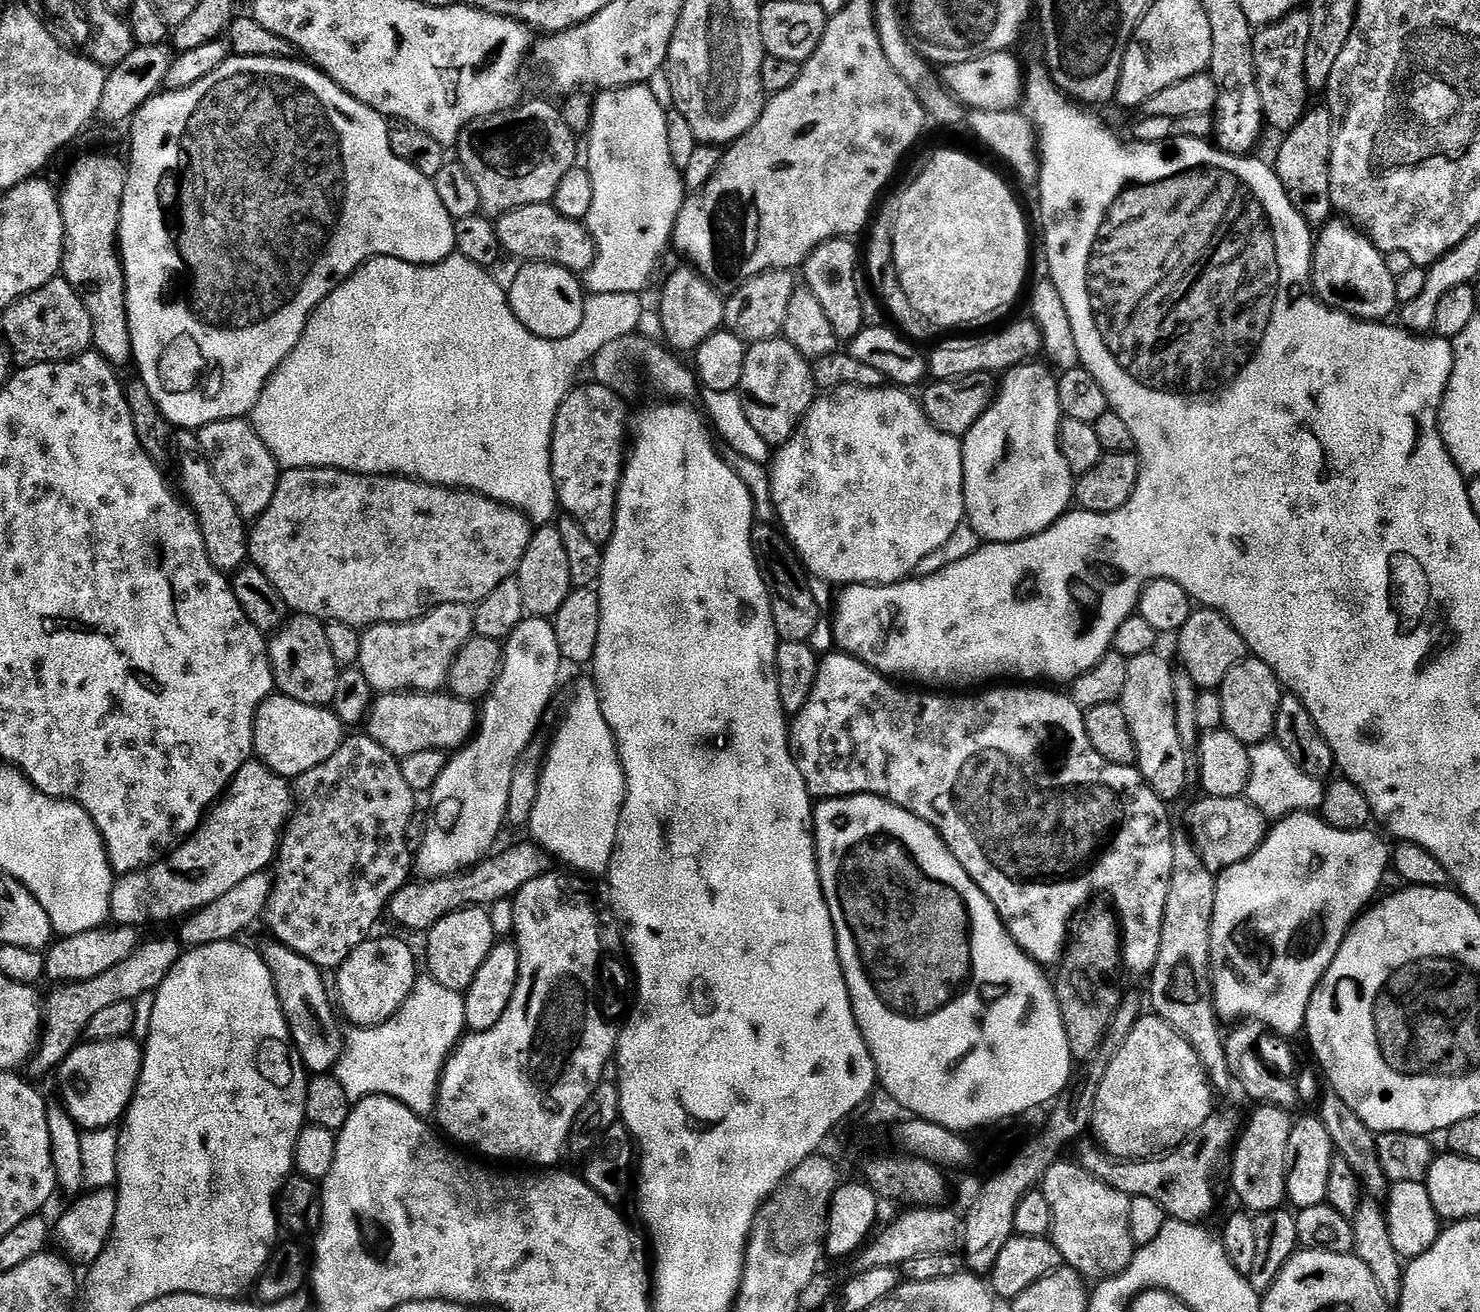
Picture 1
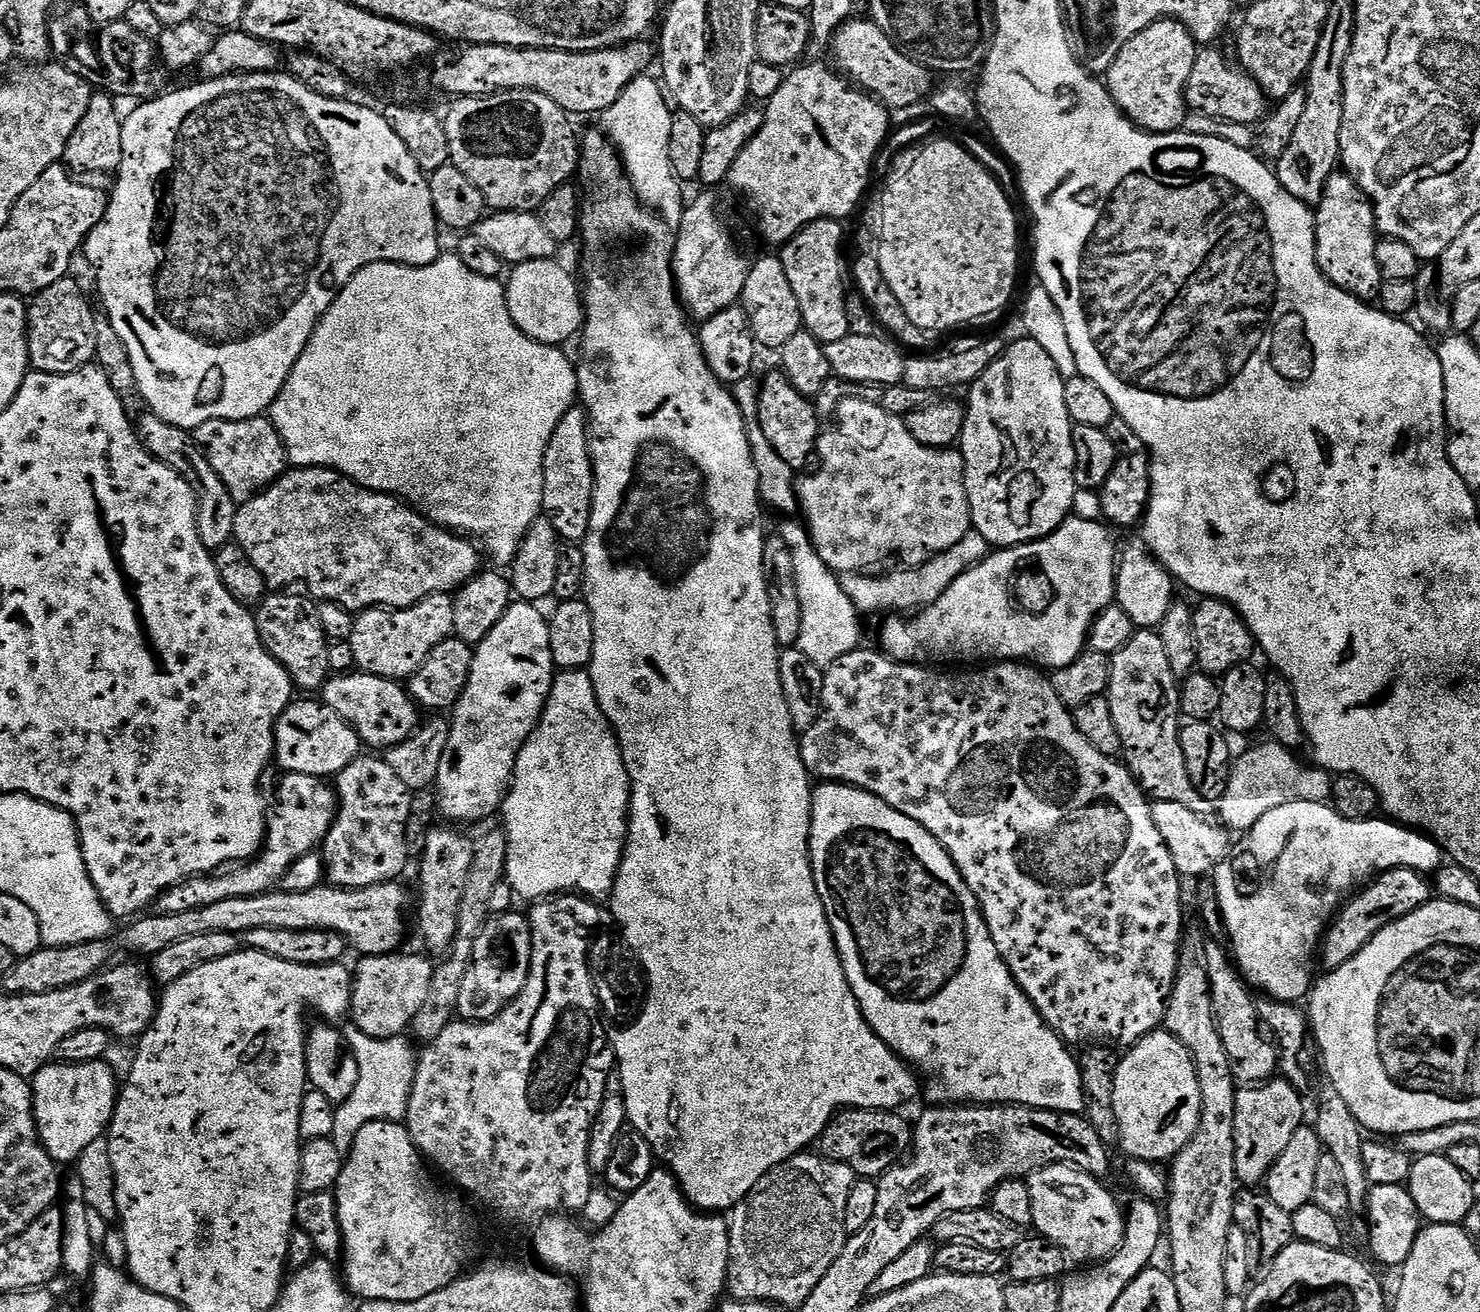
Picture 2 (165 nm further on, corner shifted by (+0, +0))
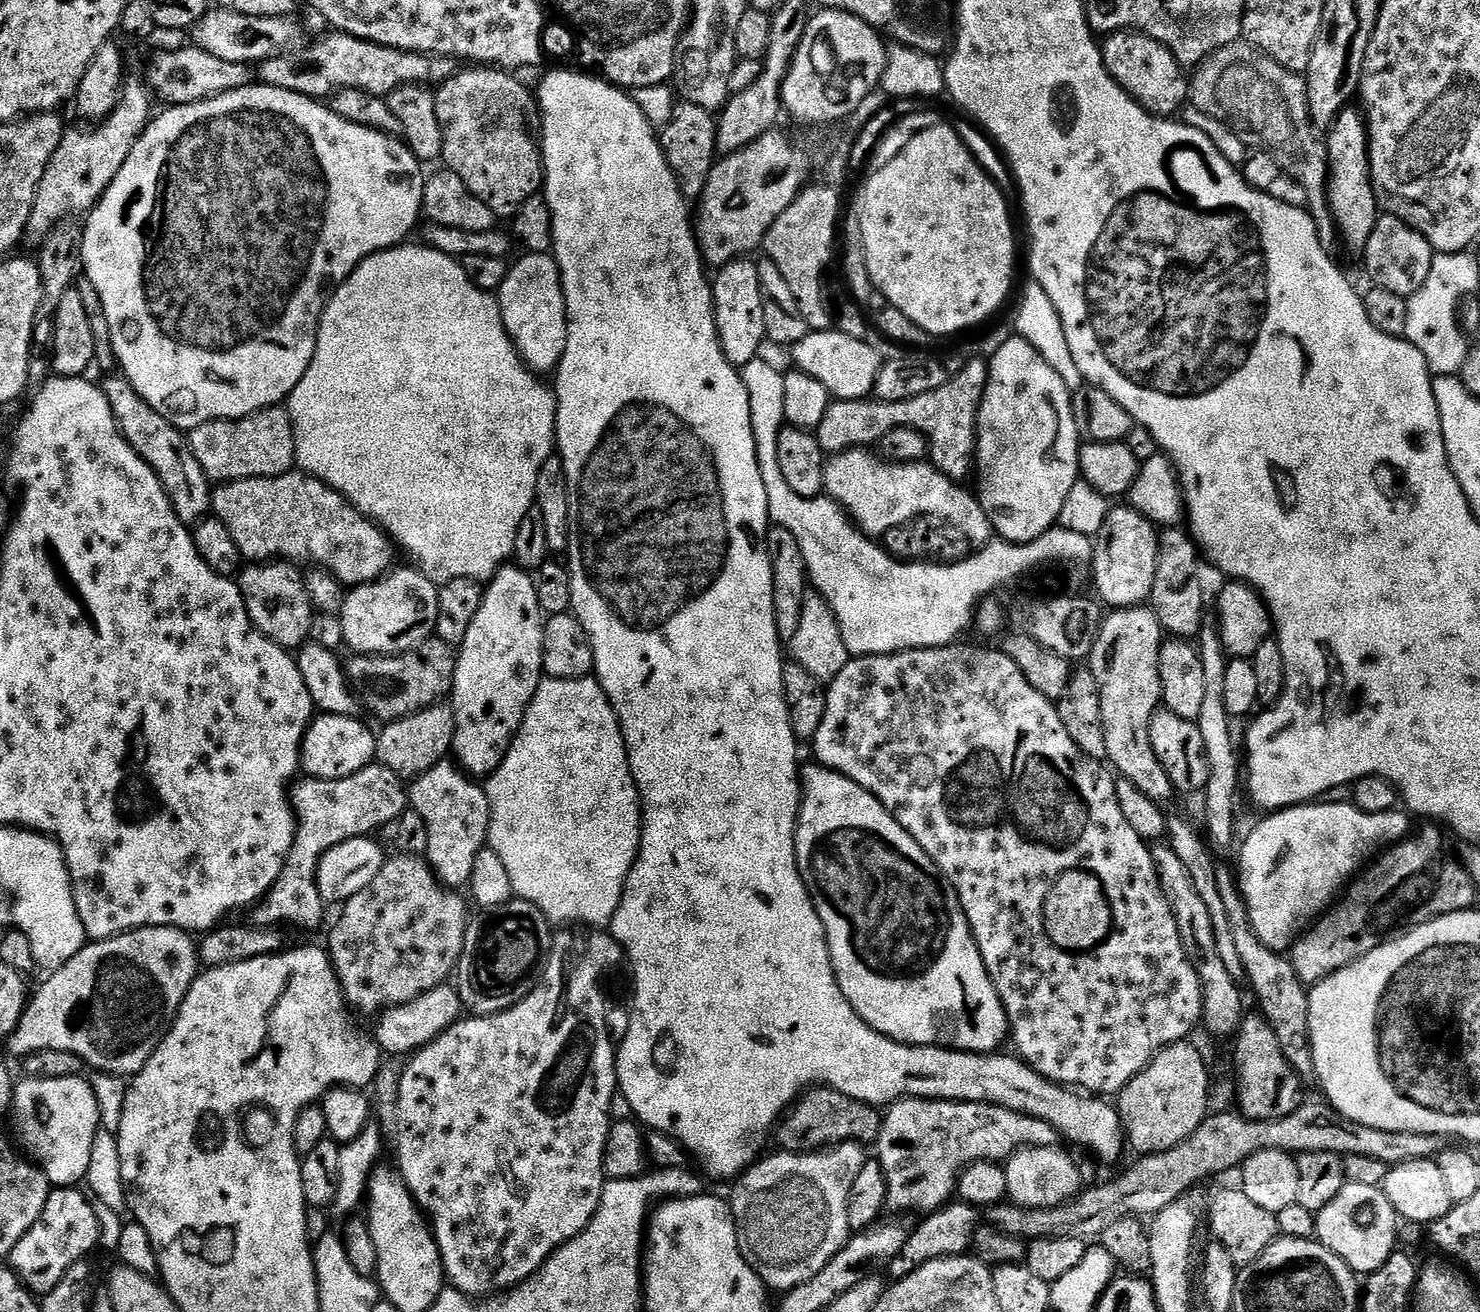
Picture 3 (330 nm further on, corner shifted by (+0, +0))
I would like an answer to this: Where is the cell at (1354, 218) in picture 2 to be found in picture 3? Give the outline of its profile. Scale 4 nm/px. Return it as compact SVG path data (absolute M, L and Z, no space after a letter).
M1349 106L1338 114L1326 132L1328 145L1328 208L1336 220L1343 247L1356 254L1363 253L1370 234L1374 234L1378 205L1372 185L1370 154L1368 153L1368 121L1359 107Z

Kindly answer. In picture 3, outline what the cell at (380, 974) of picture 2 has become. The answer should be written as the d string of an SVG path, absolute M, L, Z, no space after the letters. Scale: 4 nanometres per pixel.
M451 983L439 984L434 990L400 1004L396 1008L387 1008L379 1013L374 1031L374 1039L380 1046L381 1053L389 1057L407 1057L426 1047L431 1040L436 1040L451 1024L461 1019L462 1005L460 993Z

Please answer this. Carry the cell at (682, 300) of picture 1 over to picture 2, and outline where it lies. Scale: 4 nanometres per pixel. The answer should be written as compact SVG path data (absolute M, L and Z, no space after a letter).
M712 190L701 191L696 201L689 203L682 214L682 222L678 226L678 235L674 240L674 255L672 258L672 274L676 278L676 294L684 311L693 321L703 322L722 314L722 310L737 307L738 301L743 297L748 269L749 257L744 257L736 249L736 240L728 229L726 221L720 217L720 204L716 201L717 193Z

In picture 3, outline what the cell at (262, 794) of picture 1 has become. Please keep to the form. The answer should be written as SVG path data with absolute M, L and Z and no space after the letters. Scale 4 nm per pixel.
M373 762L367 768L358 770L350 778L341 780L313 780L311 778L300 778L291 785L290 799L292 811L296 813L296 837L292 843L292 853L288 861L284 863L284 869L278 882L270 889L268 895L251 909L251 923L257 928L276 928L289 924L292 928L316 928L324 920L324 908L326 901L318 890L318 866L320 860L334 846L346 842L350 838L359 836L371 837L375 828L384 828L395 825L404 809L409 807L408 788L405 781L400 779L394 770Z

